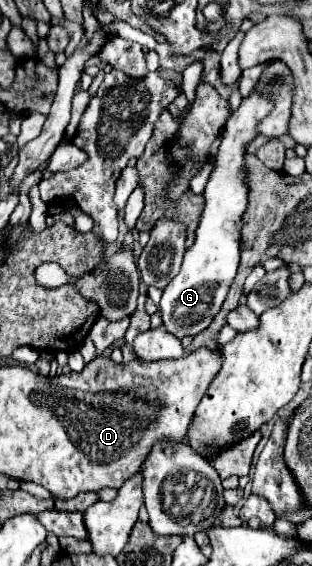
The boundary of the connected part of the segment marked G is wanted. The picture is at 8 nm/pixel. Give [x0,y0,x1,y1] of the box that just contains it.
[160,91,272,337]

